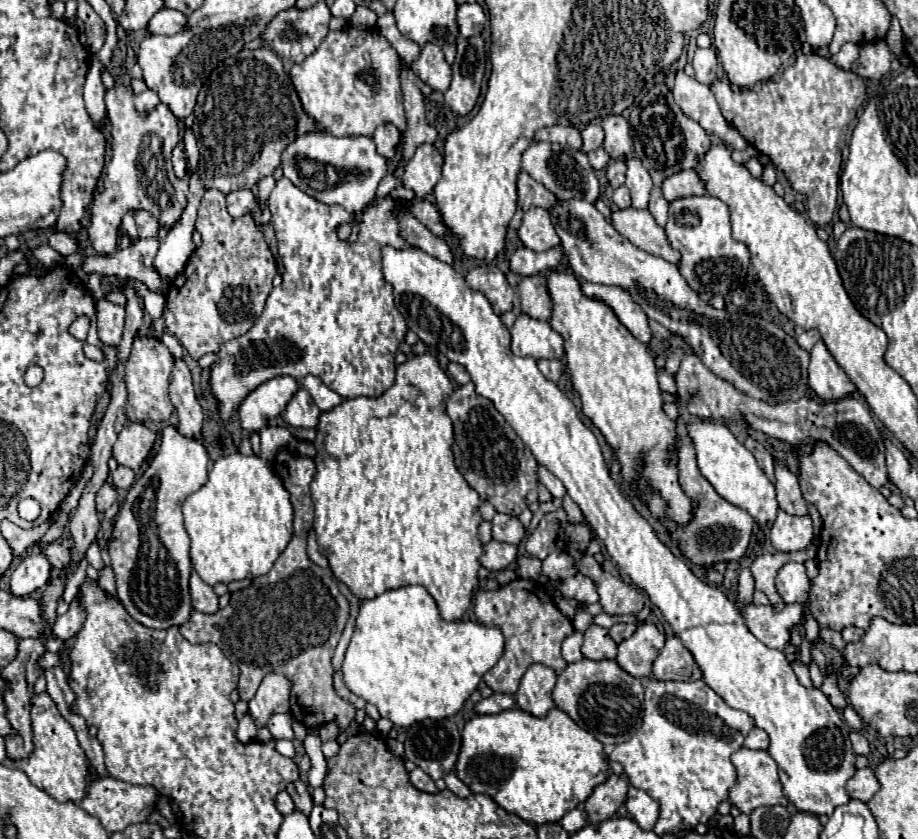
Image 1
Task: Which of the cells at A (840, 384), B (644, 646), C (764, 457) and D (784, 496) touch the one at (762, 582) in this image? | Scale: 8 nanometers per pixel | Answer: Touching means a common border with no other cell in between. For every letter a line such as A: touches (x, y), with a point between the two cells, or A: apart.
A: apart
B: apart
C: apart
D: apart

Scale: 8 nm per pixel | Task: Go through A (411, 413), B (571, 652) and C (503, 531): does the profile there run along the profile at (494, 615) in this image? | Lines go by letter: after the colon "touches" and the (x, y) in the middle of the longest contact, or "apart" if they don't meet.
A: touches (473, 596)
B: touches (561, 646)
C: apart

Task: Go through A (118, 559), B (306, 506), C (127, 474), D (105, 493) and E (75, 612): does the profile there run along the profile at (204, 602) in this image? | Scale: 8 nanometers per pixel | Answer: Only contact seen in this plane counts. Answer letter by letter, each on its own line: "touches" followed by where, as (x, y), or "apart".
A: touches (189, 589)
B: touches (203, 611)
C: apart
D: apart
E: apart

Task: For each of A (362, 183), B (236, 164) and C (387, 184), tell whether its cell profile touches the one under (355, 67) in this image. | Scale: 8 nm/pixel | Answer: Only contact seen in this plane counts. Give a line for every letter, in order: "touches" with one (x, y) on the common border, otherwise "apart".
A: touches (346, 135)
B: touches (299, 96)
C: apart

